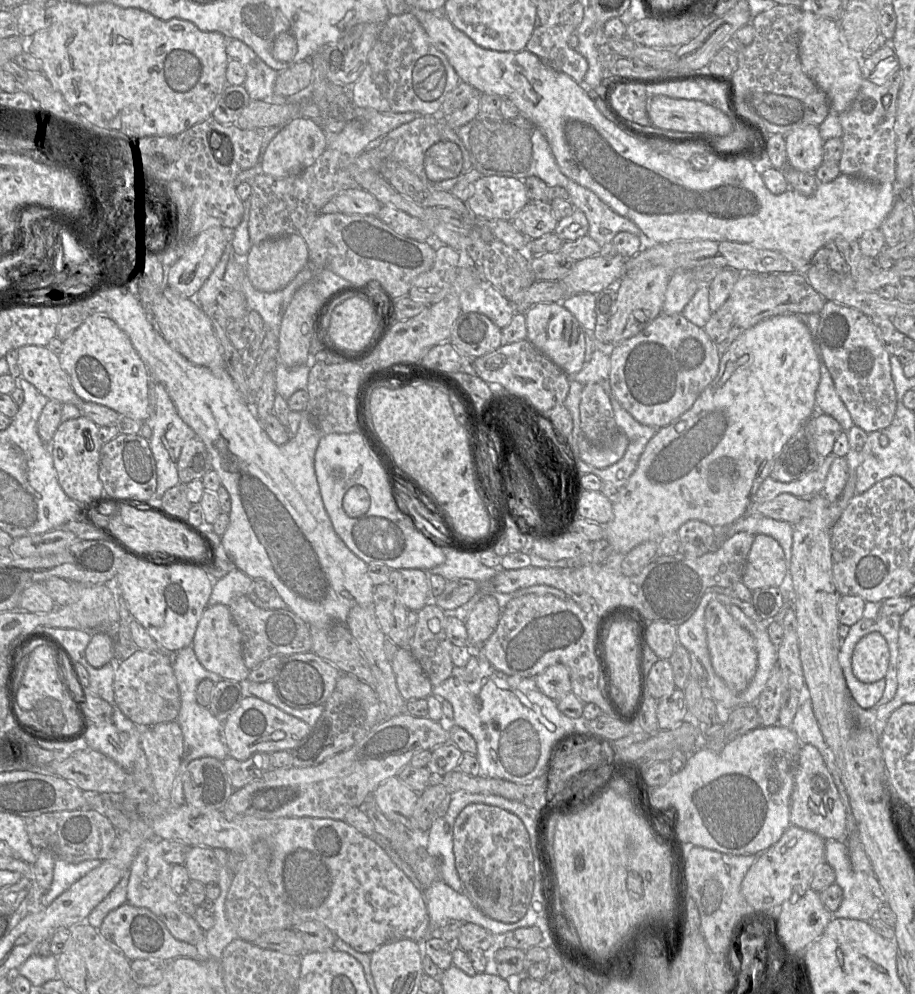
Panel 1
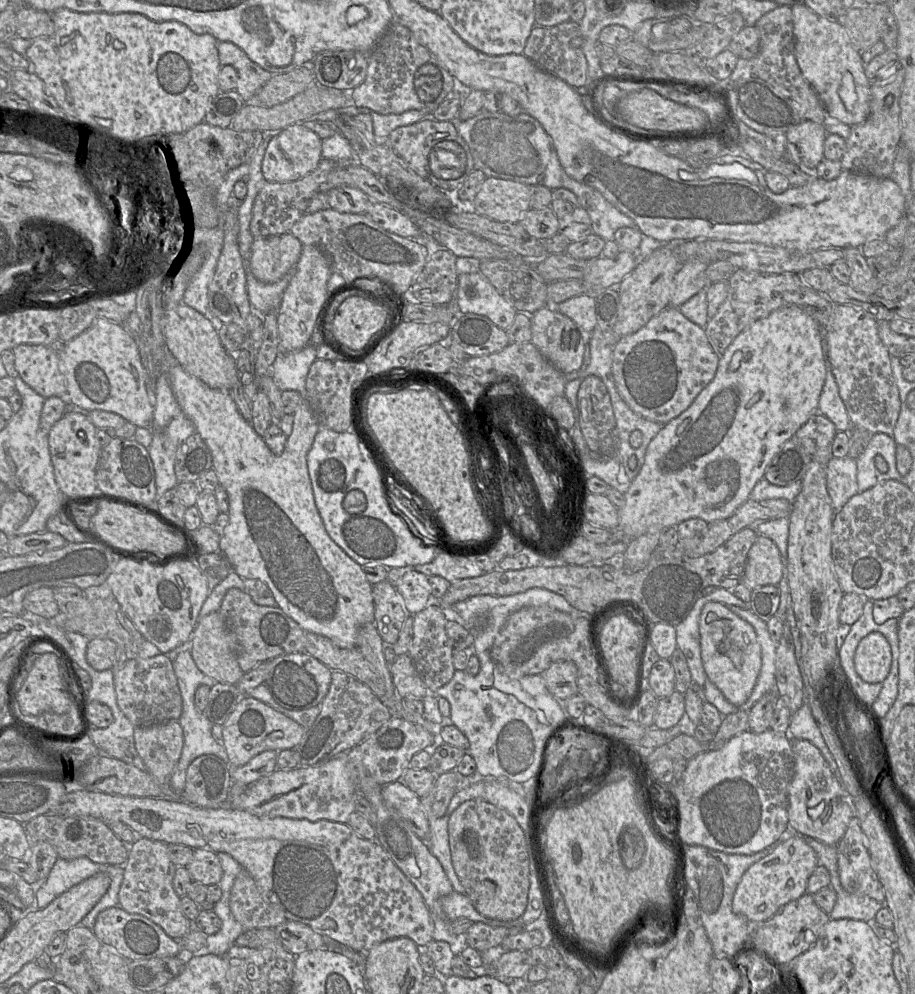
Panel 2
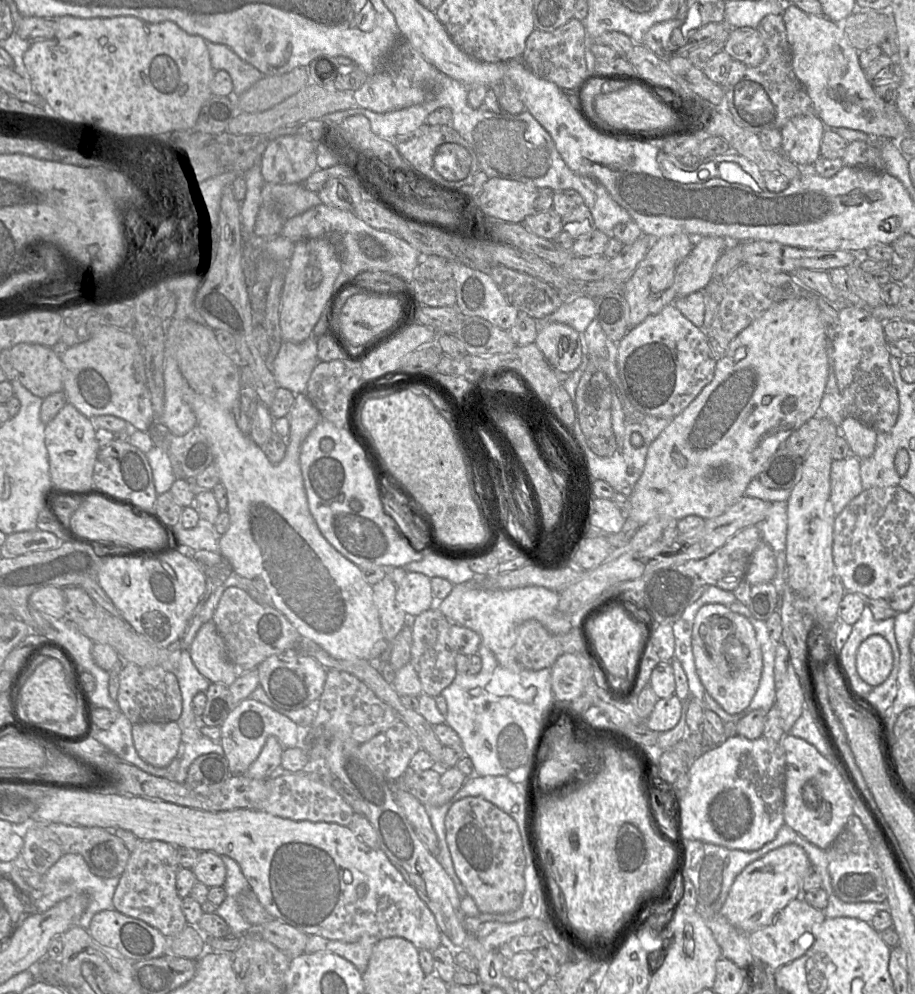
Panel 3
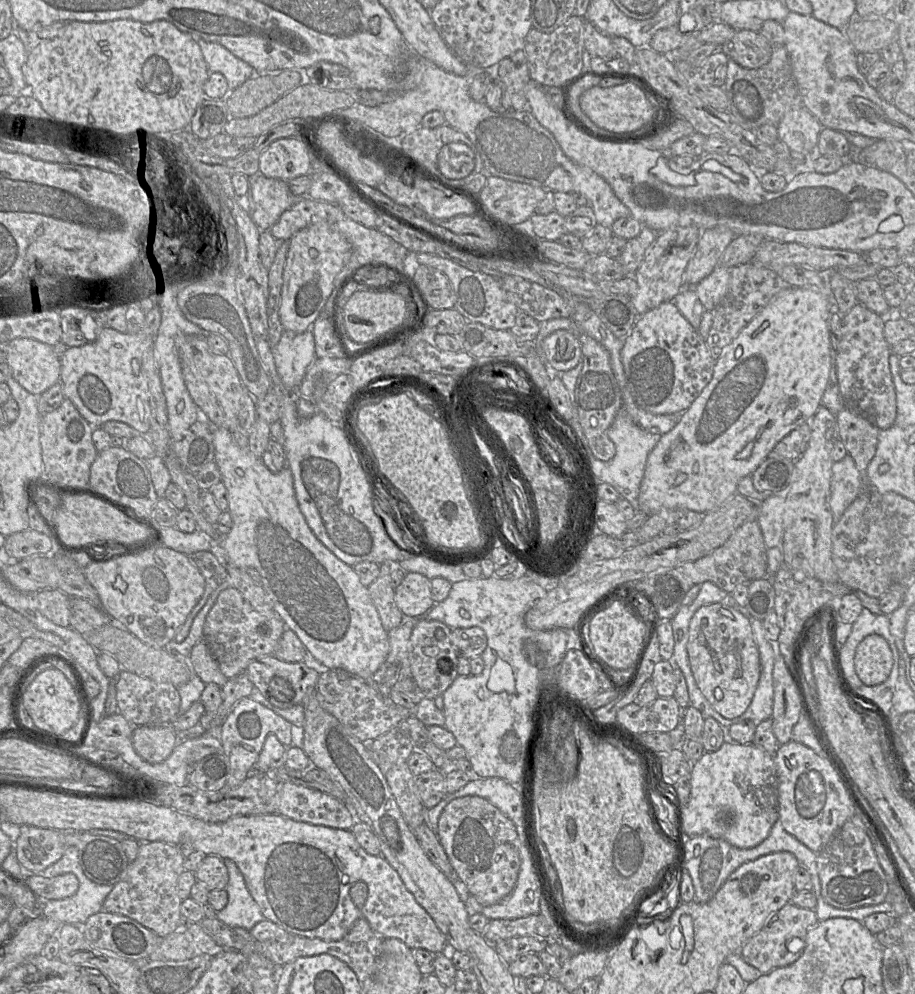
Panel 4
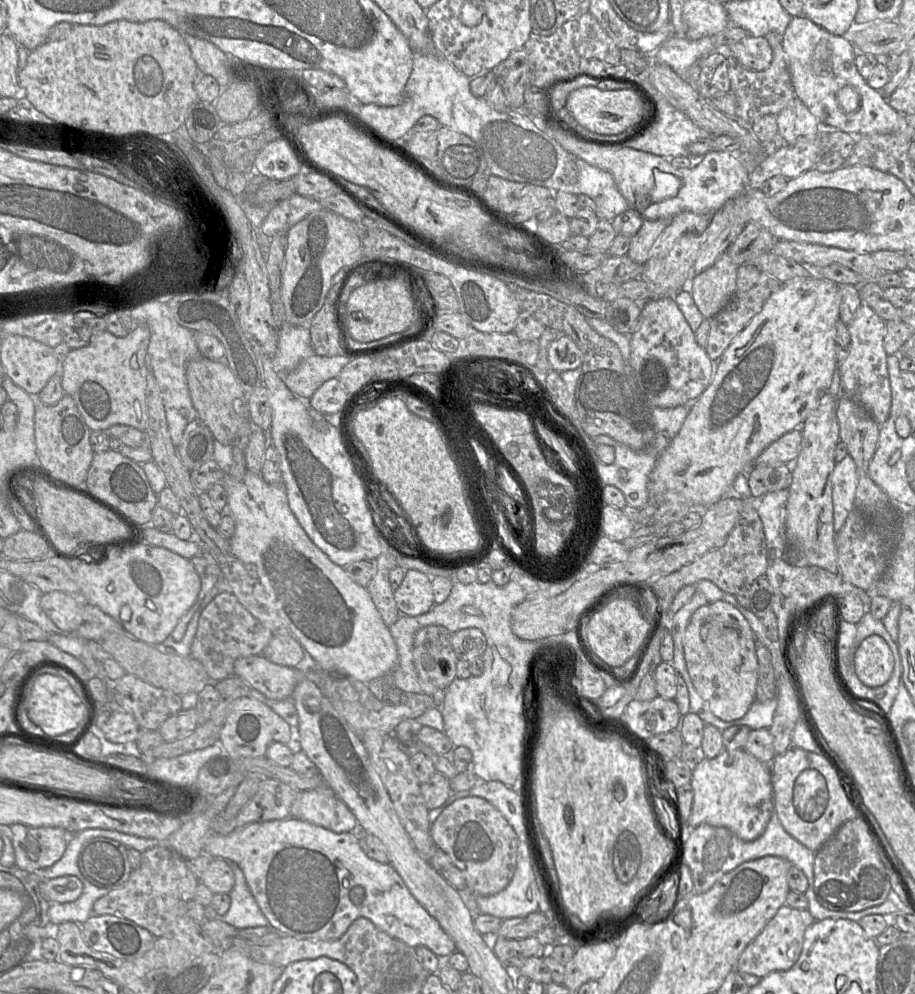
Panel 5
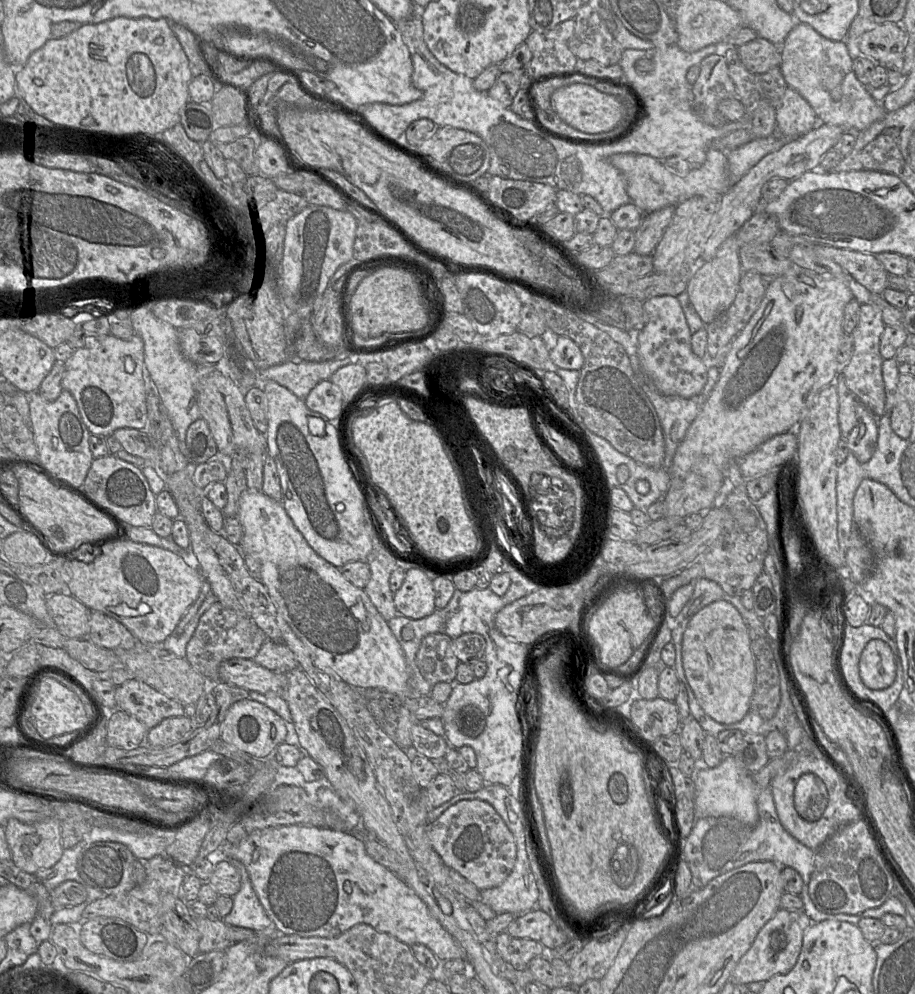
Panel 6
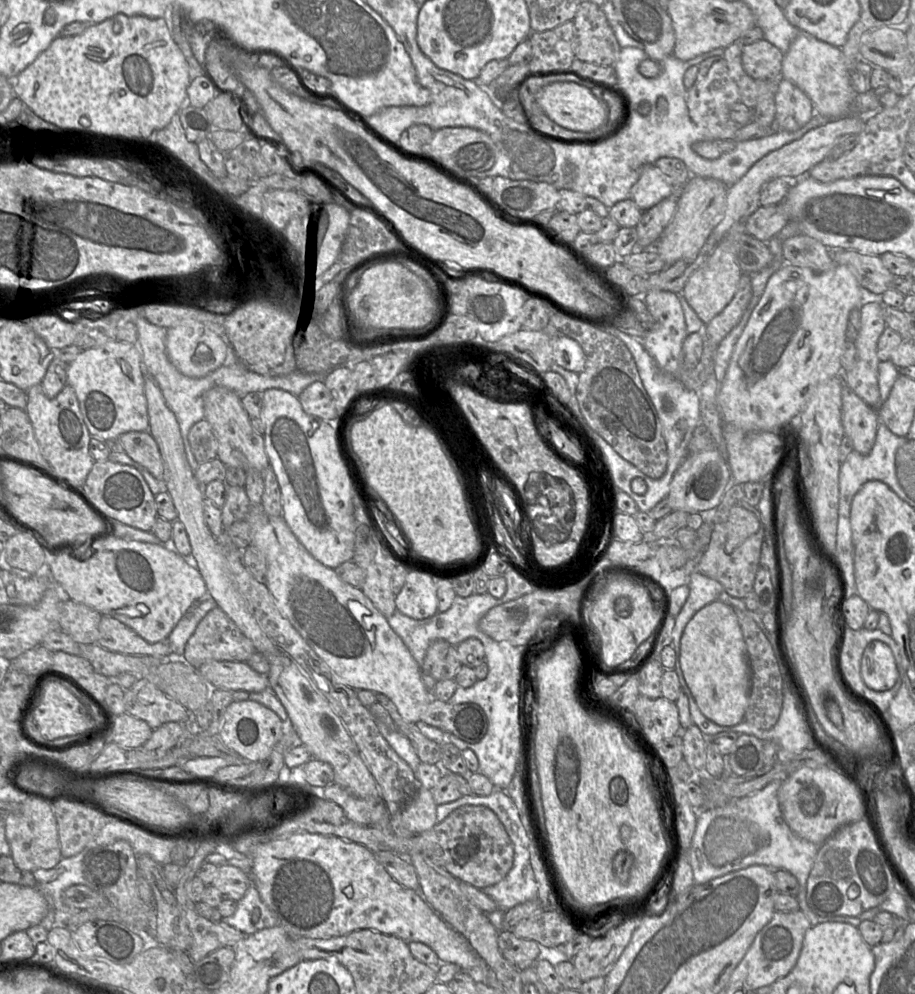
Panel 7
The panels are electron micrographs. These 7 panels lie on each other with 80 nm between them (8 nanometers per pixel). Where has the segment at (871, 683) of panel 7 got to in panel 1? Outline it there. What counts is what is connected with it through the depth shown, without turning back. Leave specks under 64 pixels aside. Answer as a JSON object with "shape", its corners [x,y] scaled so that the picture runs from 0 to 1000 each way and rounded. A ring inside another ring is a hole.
{"shape":[[[958,635],[943,640],[931,658],[931,676],[944,688],[967,682],[972,667],[972,652],[965,639]]]}

